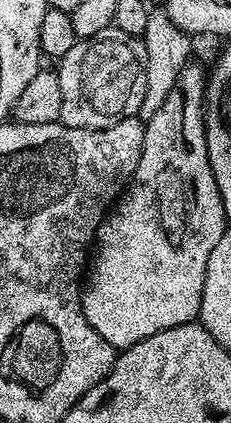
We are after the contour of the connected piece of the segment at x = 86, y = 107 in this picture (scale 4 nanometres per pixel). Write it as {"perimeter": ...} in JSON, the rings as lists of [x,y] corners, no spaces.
{"perimeter":[[[115,26],[103,29],[103,33],[95,33],[95,37],[78,39],[71,53],[62,57],[55,67],[63,97],[60,123],[65,127],[86,127],[98,131],[124,119],[140,116],[140,106],[147,91],[147,55],[142,36],[123,33],[123,29]]]}

